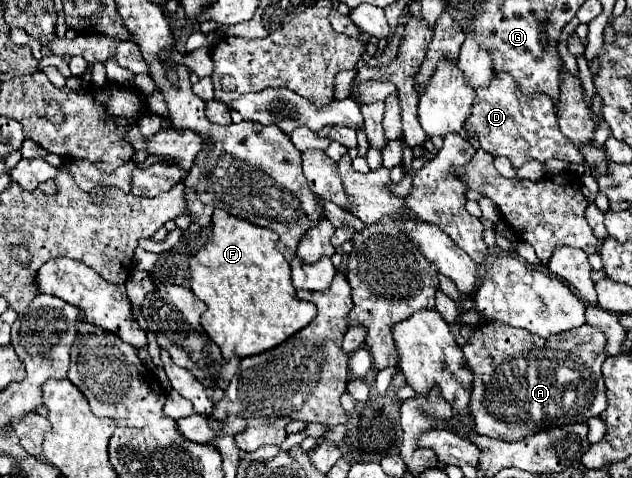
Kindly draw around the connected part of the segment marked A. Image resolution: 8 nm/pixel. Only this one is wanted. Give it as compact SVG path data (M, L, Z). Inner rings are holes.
M480 321L478 325L474 325L472 337L462 347L466 359L464 367L472 369L474 375L472 397L468 405L474 417L474 431L492 439L520 441L536 431L568 423L584 423L590 417L602 415L602 411L606 409L606 387L600 371L606 359L604 347L604 333L590 325L540 339L532 337L532 333L528 333L526 329L514 329L500 321Z

